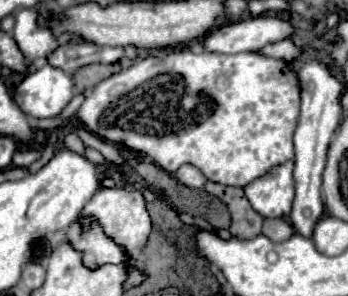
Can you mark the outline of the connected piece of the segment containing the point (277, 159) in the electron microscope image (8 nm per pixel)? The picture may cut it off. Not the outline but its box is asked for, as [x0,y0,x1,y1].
[78,49,300,187]

